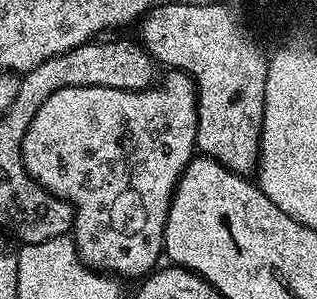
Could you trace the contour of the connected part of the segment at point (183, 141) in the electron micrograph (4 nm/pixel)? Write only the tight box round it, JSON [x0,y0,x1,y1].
[22,72,198,278]

